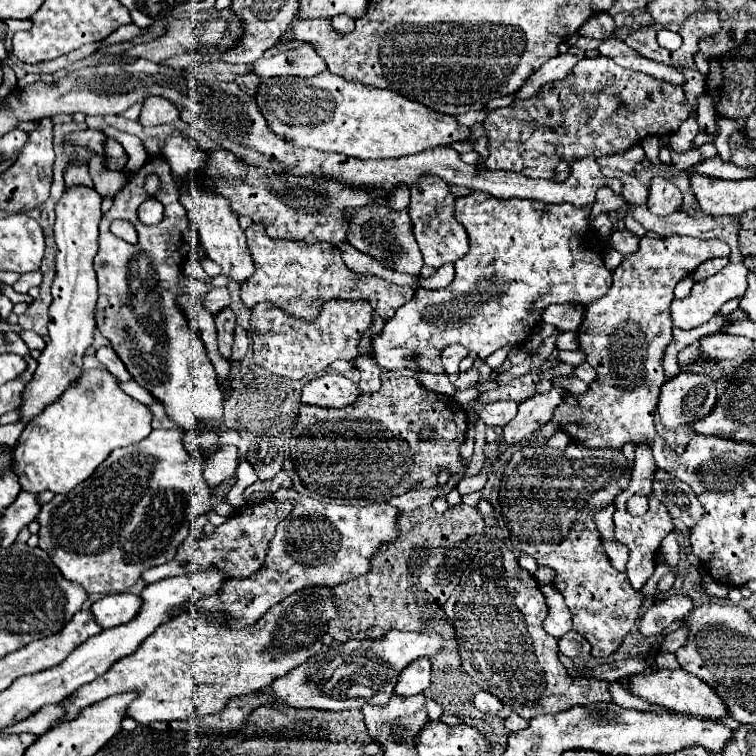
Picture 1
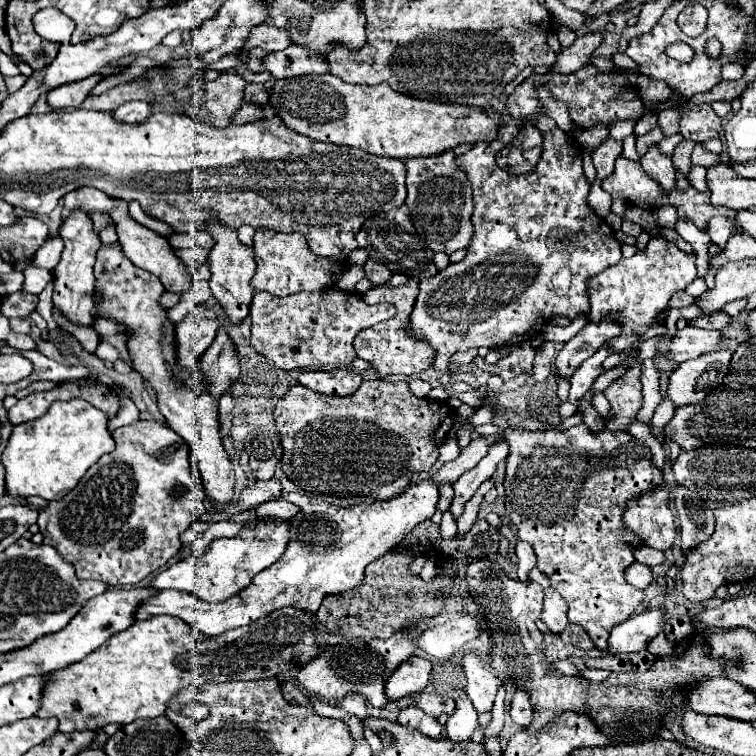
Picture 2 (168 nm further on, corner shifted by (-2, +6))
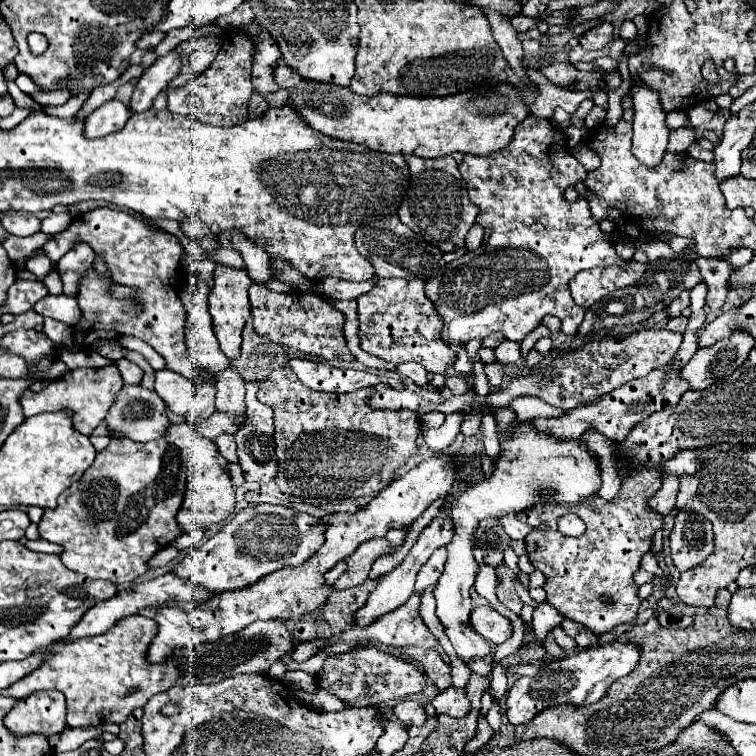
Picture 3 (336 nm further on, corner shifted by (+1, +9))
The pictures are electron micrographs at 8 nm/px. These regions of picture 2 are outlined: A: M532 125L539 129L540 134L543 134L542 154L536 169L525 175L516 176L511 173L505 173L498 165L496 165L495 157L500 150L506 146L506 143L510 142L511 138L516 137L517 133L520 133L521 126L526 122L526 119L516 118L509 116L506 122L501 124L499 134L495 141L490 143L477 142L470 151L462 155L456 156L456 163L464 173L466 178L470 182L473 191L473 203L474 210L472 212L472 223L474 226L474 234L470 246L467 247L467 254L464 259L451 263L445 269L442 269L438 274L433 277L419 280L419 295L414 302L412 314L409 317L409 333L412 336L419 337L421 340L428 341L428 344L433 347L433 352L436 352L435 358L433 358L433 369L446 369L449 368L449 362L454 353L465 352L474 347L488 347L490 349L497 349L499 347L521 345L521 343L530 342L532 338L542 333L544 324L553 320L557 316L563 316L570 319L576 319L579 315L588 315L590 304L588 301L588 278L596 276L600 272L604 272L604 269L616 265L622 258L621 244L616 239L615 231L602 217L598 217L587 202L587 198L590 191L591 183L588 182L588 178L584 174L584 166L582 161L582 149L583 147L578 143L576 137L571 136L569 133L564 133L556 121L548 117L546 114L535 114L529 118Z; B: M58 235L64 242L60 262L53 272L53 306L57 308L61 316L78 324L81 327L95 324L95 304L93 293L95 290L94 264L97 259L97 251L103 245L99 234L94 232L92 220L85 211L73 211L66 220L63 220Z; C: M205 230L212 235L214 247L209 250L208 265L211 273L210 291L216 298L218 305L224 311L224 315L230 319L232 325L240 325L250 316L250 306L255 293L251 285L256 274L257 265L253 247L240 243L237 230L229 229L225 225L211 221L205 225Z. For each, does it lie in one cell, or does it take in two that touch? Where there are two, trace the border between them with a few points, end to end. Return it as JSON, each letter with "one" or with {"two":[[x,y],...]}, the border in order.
{"A":"one","B":"one","C":"one"}

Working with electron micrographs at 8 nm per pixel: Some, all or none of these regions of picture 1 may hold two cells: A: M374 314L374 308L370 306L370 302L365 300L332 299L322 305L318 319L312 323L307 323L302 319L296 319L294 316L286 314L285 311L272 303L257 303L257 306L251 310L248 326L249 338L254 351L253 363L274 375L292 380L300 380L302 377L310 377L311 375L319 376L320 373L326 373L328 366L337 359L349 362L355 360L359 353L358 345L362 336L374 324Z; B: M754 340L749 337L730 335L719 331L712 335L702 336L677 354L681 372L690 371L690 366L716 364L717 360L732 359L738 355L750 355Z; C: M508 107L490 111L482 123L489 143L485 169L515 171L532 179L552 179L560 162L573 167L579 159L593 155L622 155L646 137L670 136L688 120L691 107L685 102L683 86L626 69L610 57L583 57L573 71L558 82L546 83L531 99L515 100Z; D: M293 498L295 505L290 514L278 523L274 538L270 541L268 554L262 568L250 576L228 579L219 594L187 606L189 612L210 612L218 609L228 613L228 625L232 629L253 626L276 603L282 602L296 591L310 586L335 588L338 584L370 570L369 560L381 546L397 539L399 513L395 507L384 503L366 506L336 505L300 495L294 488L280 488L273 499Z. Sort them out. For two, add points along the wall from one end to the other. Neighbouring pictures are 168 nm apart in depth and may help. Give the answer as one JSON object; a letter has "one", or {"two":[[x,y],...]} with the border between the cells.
{"A":"one","B":{"two":[[699,340],[699,351],[705,357],[717,359]]},"C":"one","D":"one"}

